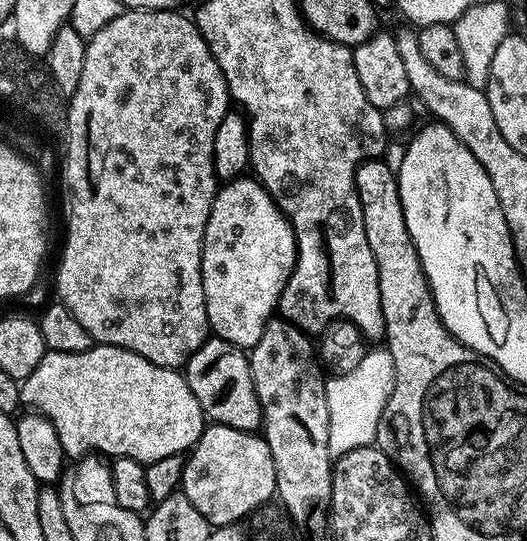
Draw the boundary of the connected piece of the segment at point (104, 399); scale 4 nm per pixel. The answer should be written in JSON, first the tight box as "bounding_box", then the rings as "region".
{"bounding_box":[20,343,206,463],"region":[[[96,343],[91,349],[77,353],[45,352],[38,367],[21,384],[20,400],[54,423],[54,431],[58,431],[58,439],[69,458],[97,449],[108,459],[129,457],[145,463],[157,461],[166,459],[166,455],[191,450],[206,428],[202,407],[194,399],[194,391],[190,391],[183,372],[150,363],[150,359],[120,345]]]}

